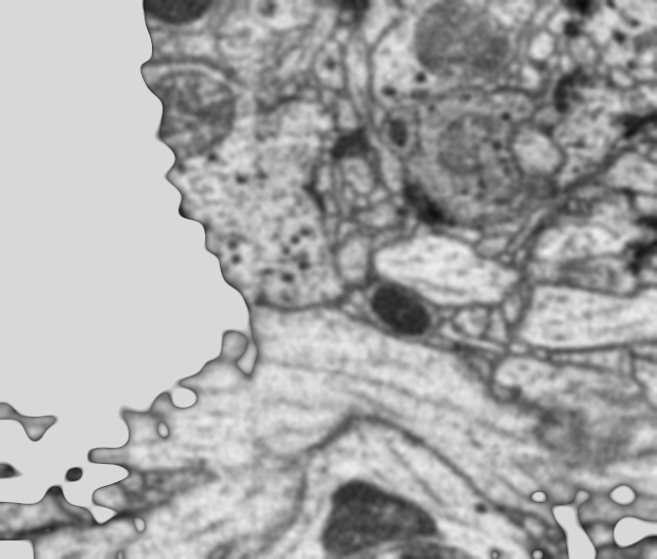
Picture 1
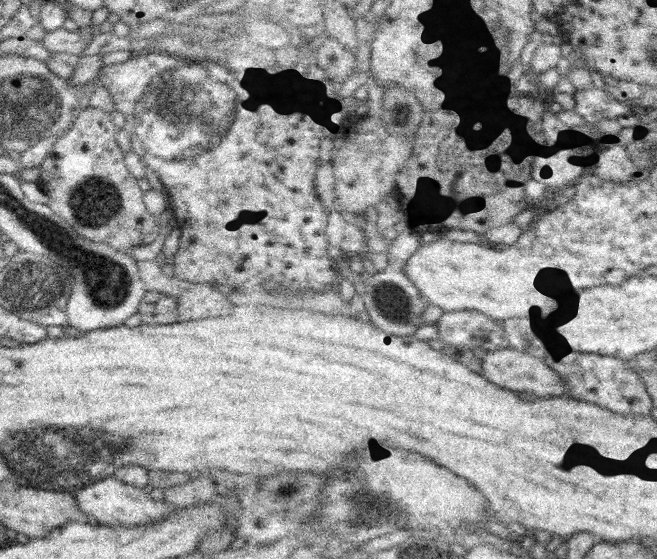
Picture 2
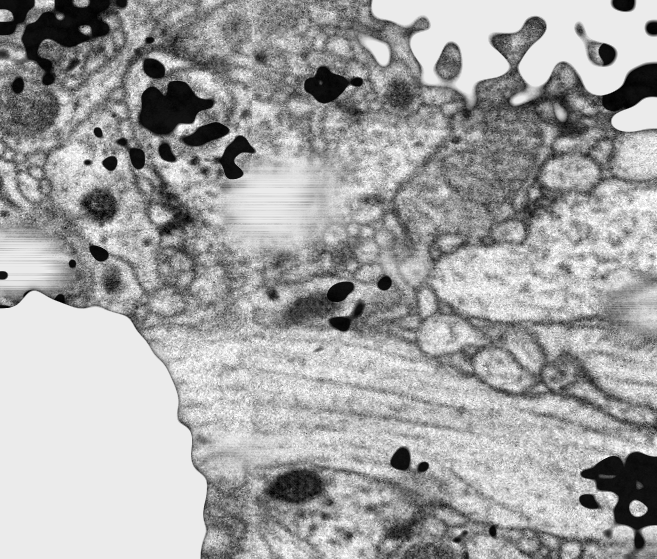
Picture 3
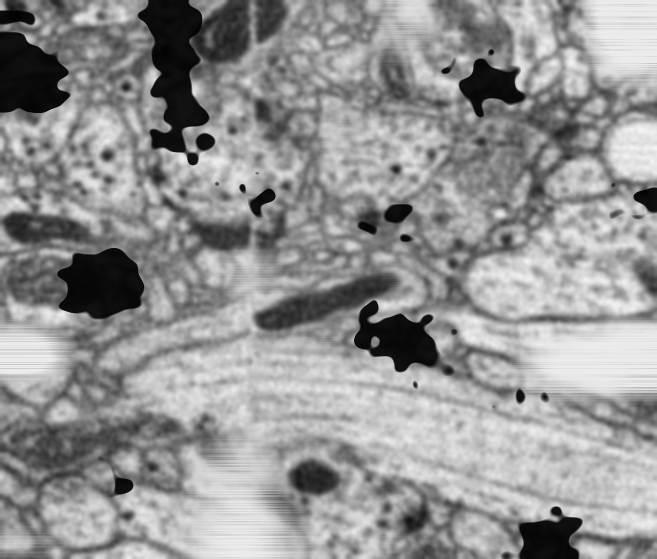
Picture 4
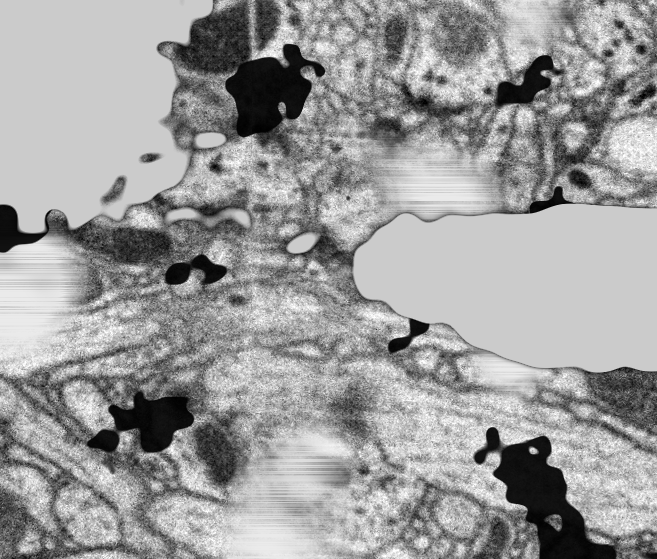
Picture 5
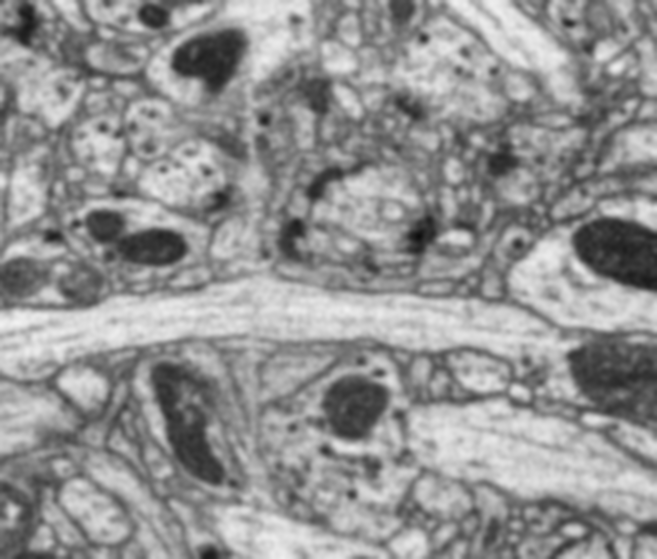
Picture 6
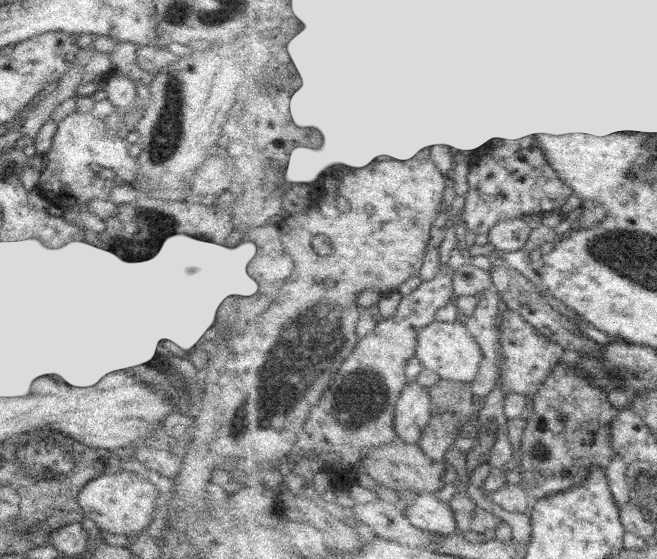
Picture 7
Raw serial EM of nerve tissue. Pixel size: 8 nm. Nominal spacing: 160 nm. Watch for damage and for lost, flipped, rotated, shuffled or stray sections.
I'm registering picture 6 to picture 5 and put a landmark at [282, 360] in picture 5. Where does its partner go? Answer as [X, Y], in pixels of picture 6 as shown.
[282, 360]

